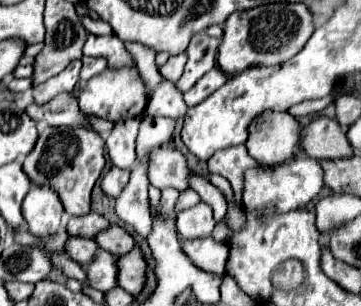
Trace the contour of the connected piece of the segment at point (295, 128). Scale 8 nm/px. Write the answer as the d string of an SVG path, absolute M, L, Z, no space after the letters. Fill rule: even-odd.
M263 112L249 126L247 152L265 164L285 162L299 154L299 124L287 112Z

